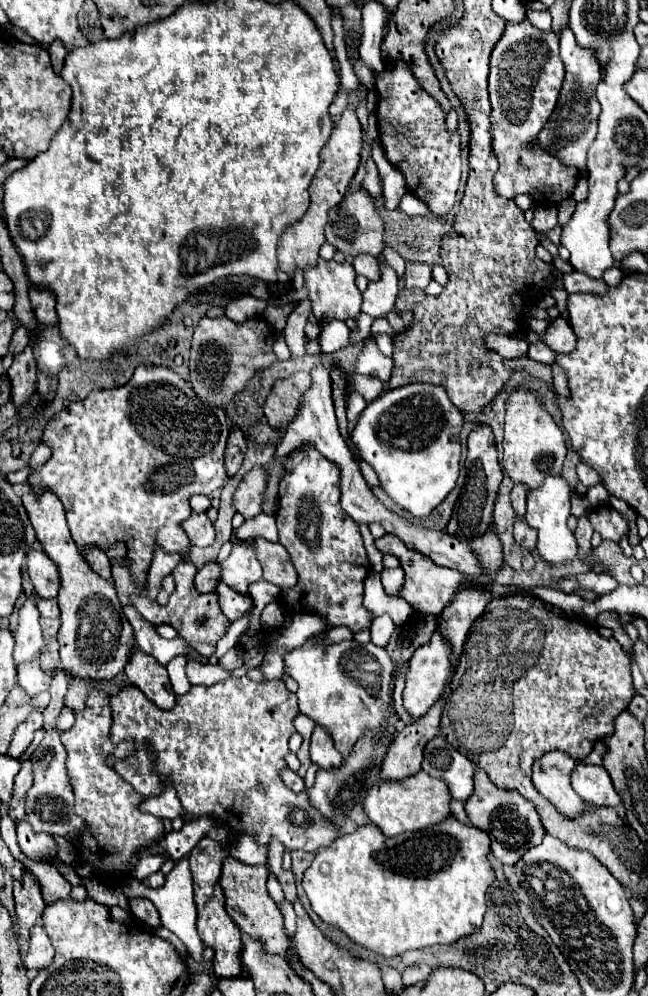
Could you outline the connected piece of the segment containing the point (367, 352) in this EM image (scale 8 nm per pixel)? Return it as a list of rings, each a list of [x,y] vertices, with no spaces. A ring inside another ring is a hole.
[[[368,340],[368,346],[362,350],[362,354],[358,356],[358,364],[356,370],[360,374],[366,376],[376,376],[382,382],[388,382],[390,374],[392,374],[392,358],[382,356],[382,352],[378,350],[378,346]]]

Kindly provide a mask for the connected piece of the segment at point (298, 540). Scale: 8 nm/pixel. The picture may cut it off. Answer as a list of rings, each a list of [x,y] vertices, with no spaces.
[[[308,448],[304,452],[292,452],[286,462],[286,474],[280,480],[276,524],[278,524],[278,542],[288,550],[292,558],[292,564],[298,572],[298,584],[290,590],[280,590],[280,600],[284,602],[284,608],[290,614],[312,612],[324,618],[328,626],[346,626],[356,634],[360,630],[368,630],[374,620],[374,614],[366,610],[362,604],[364,578],[370,570],[370,564],[366,558],[358,524],[338,504],[338,498],[340,498],[338,480],[340,480],[340,472],[336,464],[328,462],[314,448]]]

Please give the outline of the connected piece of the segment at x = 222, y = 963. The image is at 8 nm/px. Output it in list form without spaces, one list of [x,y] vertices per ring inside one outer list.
[[[204,836],[198,842],[198,846],[190,852],[190,866],[192,866],[192,874],[194,874],[194,902],[198,908],[198,932],[200,932],[202,942],[214,950],[214,962],[212,964],[215,976],[236,978],[242,972],[242,968],[240,968],[240,948],[242,948],[240,928],[226,914],[224,894],[222,894],[222,888],[218,884],[222,860],[226,856],[228,856],[226,844],[218,844],[212,838]]]

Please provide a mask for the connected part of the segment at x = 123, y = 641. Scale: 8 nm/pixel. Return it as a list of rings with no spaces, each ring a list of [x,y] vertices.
[[[30,490],[22,496],[22,504],[36,530],[38,542],[42,544],[44,552],[58,564],[58,606],[62,620],[58,642],[62,670],[70,678],[82,680],[110,680],[118,676],[118,672],[128,662],[128,654],[134,646],[134,634],[132,626],[120,612],[122,606],[116,598],[114,586],[92,572],[92,568],[80,556],[80,550],[76,550],[76,544],[72,544],[72,536],[64,520],[64,508],[60,500],[52,496],[52,492],[44,492],[44,496],[32,496]]]

